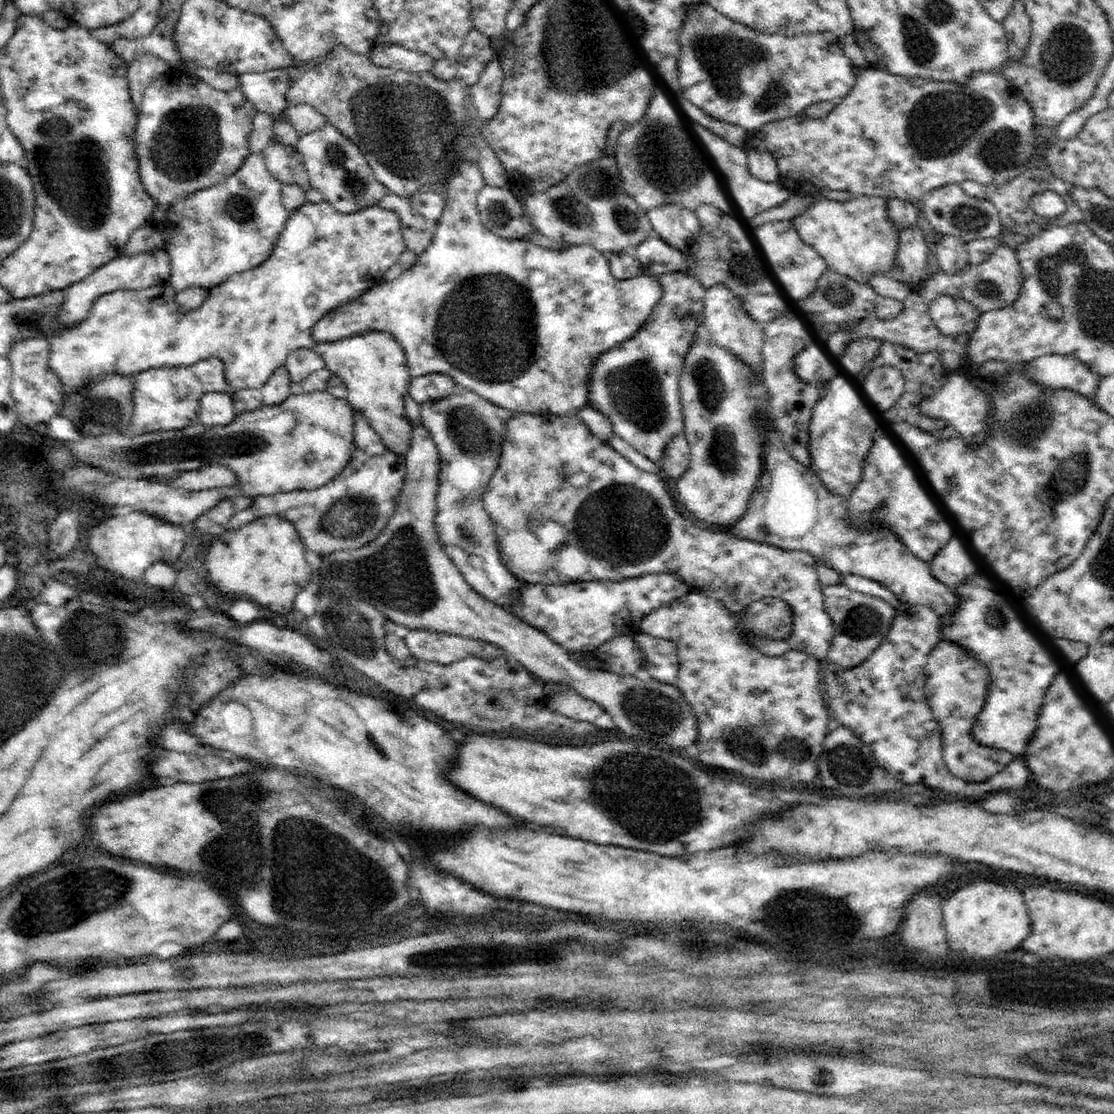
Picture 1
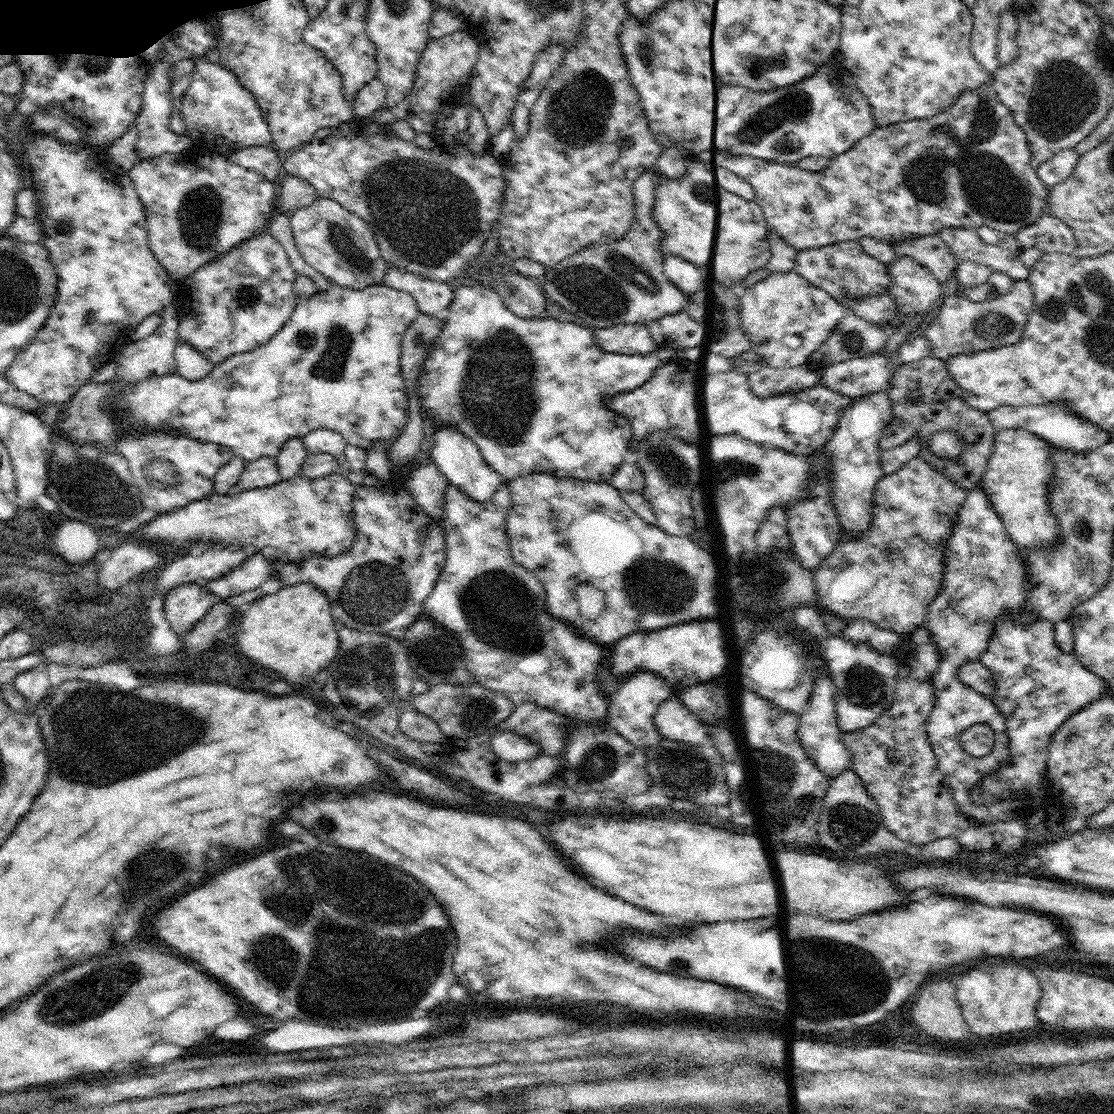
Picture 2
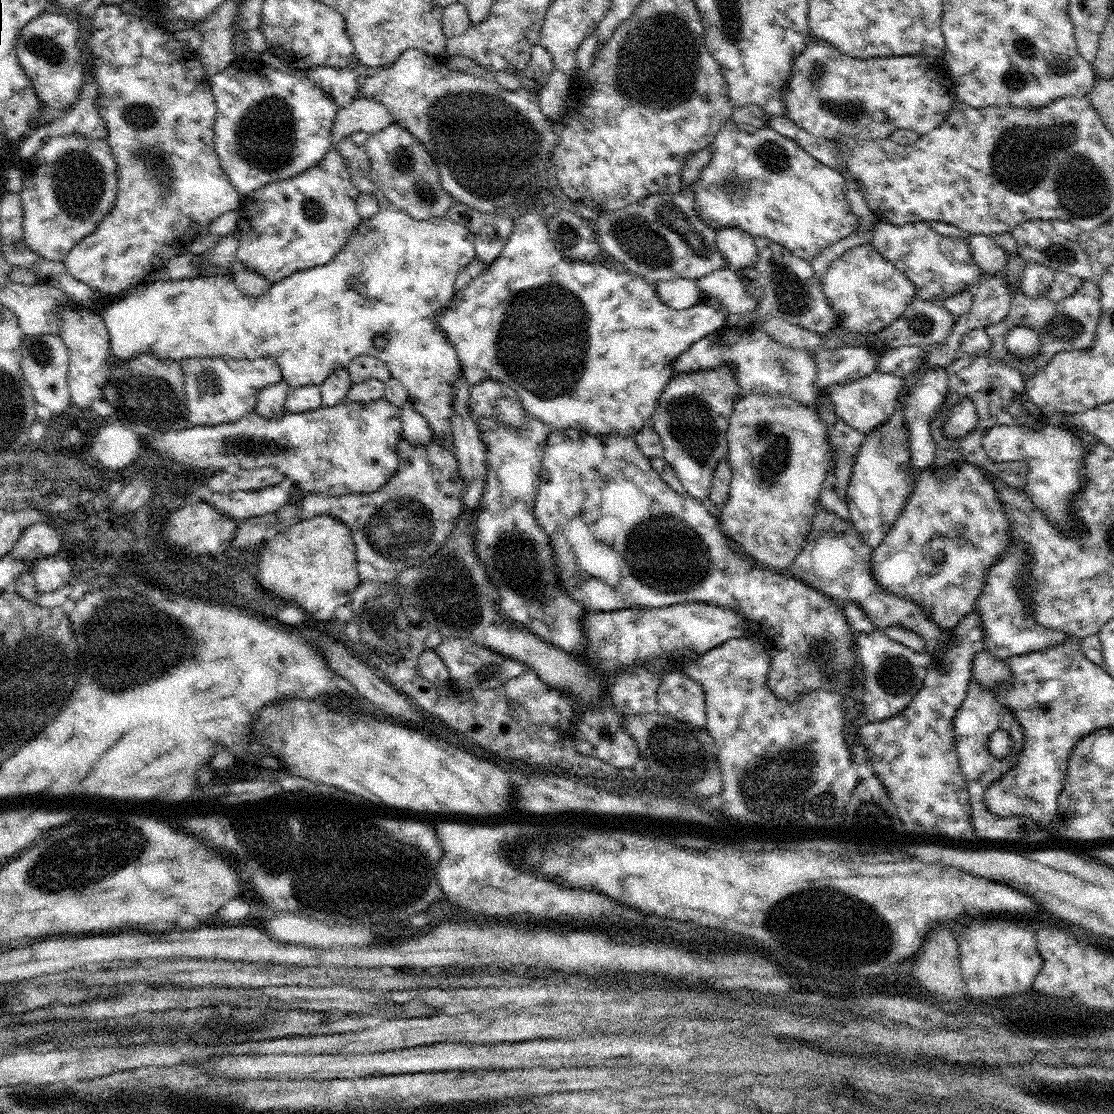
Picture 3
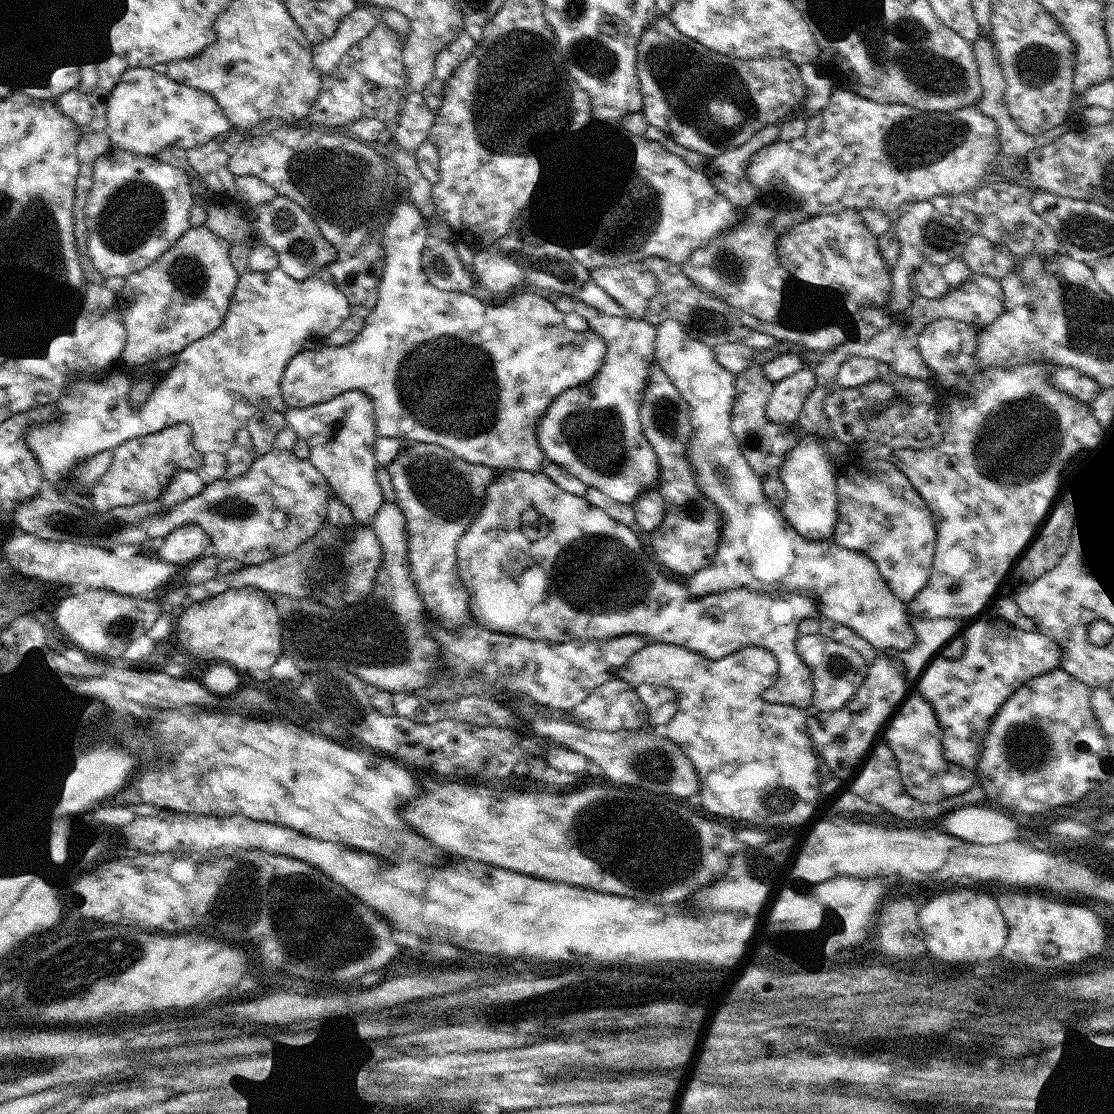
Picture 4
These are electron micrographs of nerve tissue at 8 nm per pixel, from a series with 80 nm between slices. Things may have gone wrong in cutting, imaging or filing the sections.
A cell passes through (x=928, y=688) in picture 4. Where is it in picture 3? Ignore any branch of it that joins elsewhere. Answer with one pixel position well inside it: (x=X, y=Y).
(x=1090, y=699)

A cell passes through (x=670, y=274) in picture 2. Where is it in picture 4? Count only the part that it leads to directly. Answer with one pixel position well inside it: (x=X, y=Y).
(x=632, y=287)

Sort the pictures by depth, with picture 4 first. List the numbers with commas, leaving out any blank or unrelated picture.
4, 1, 3, 2

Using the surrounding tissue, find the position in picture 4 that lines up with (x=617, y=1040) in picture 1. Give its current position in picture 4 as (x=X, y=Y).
(x=634, y=1090)

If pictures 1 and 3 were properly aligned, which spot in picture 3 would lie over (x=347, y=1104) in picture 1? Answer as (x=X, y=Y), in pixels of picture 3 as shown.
(x=361, y=1093)

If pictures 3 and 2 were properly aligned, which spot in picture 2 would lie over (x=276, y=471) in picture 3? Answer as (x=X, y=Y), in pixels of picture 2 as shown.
(x=240, y=552)

